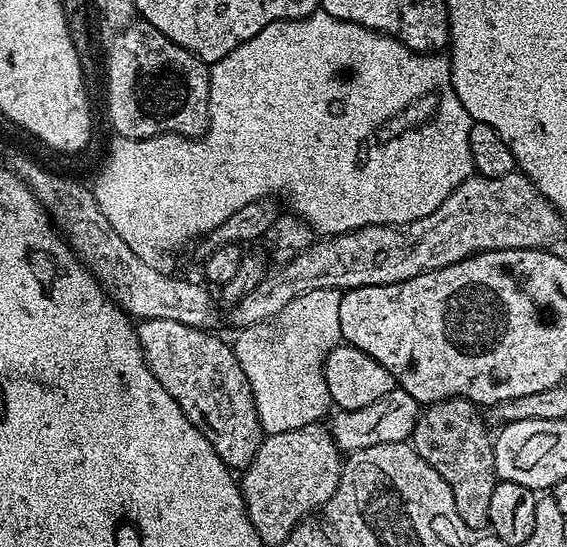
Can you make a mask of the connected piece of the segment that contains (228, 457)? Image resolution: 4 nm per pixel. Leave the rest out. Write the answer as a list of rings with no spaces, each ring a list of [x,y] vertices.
[[[147,318],[137,323],[136,329],[152,376],[168,388],[168,396],[180,404],[184,416],[204,432],[208,444],[216,448],[216,456],[220,456],[231,471],[245,470],[252,456],[256,456],[264,435],[248,376],[244,376],[240,360],[236,360],[233,345],[210,334],[214,332],[209,329],[198,330],[195,326],[180,324],[180,320]]]

